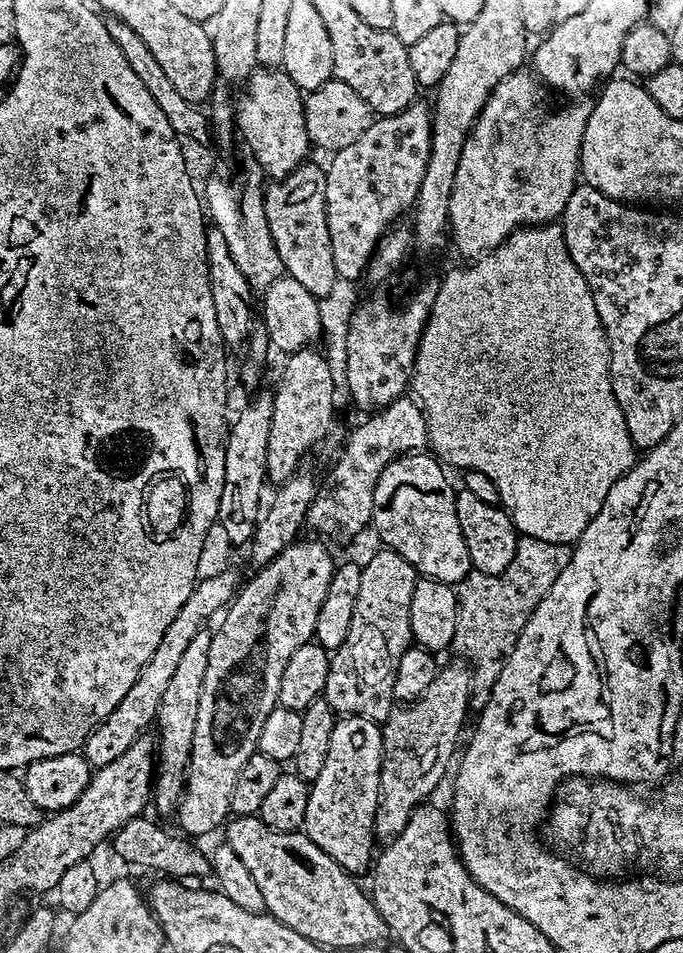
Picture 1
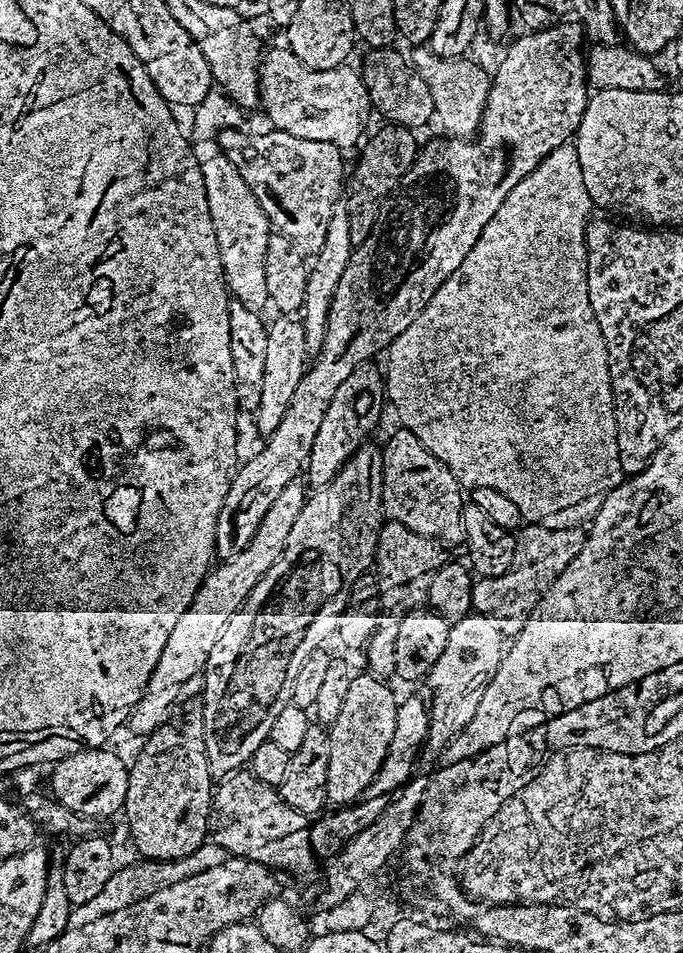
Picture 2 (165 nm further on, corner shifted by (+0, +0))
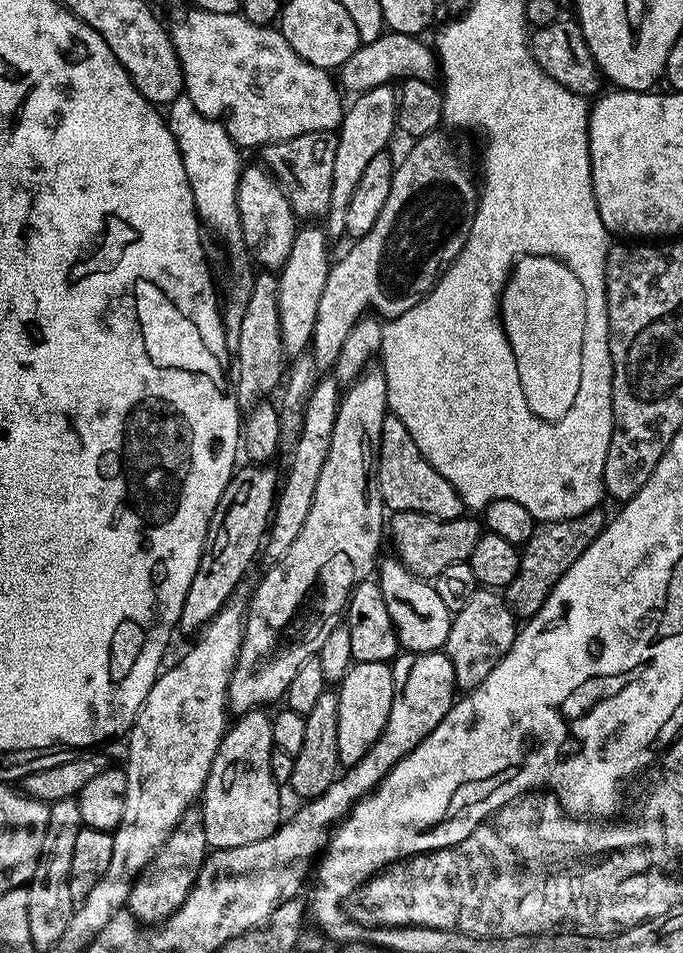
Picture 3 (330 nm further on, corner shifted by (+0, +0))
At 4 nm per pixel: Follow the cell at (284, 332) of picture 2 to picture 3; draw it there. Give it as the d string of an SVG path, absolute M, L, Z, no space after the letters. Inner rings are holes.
M320 226L297 227L294 246L285 264L278 269L278 322L282 330L284 355L288 358L295 358L309 351L314 322L318 322L318 301L322 298L322 290L326 290L326 278L330 267L330 237L323 227L316 227Z

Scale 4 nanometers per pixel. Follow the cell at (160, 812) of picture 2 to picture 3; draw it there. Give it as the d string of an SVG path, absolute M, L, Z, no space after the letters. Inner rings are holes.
M193 806L182 814L166 842L162 842L152 861L140 871L132 883L132 892L128 895L126 905L128 913L145 926L161 924L166 918L170 918L170 914L174 914L174 910L178 910L178 906L186 902L209 851L204 819L199 807Z

